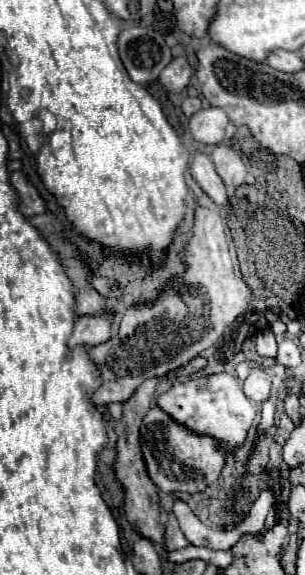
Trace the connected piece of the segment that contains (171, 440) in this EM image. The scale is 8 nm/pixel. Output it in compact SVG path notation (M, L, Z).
M154 406L142 426L142 454L146 460L148 476L154 480L154 484L164 492L204 492L212 482L218 480L224 464L226 464L226 446L220 444L212 436L196 434L194 430L188 430L186 426L178 424L174 418L164 414L158 406Z

